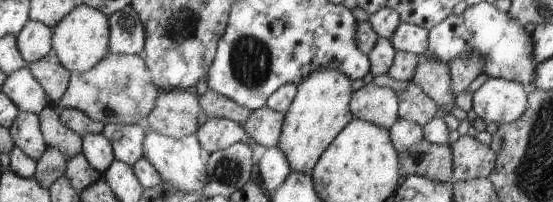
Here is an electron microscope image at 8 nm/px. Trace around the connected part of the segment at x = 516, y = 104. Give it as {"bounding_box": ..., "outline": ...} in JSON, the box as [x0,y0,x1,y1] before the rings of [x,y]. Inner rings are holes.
{"bounding_box":[472,77,529,124],"outline":[[[489,77],[473,93],[472,109],[486,124],[516,121],[528,108],[529,89],[501,77]]]}

